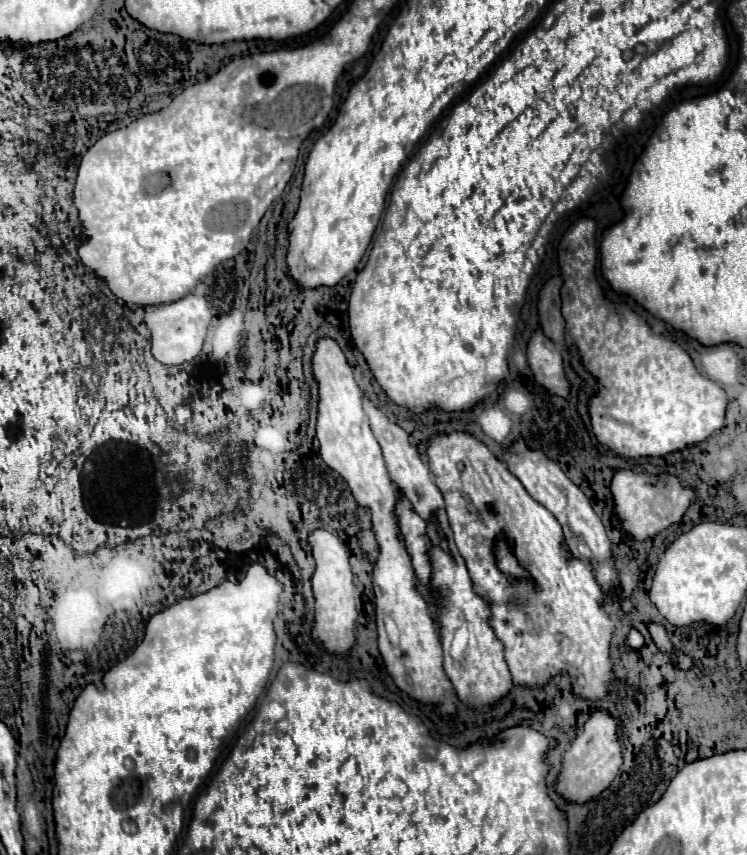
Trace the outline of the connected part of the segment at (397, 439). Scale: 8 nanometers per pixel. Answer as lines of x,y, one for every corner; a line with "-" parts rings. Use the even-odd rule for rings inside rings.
362,394
362,404
364,404
364,410
368,414
370,428
372,428
374,436
376,436
376,440
382,446
382,456
384,456
386,468
390,472
390,478
410,498
410,502
414,504
414,510
426,520
426,512
430,512
430,508
442,508
444,506
442,490
434,484
432,470
430,470
428,462
418,454
416,446
410,444
410,432
406,432
402,426
392,422
366,394

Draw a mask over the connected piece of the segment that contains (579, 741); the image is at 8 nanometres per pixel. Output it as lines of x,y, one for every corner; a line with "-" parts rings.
594,712
590,716
590,720
584,724
584,730
576,736
576,740
572,742
570,750
564,754
564,760
562,760
562,768
560,768
560,774
556,778
556,794
564,798
564,802
576,802
576,804
586,804
588,800
592,800
594,796
600,796
610,784
612,780
616,778
618,774
618,768
622,764
622,748
620,744
616,742
616,720
610,718
608,714
604,712

